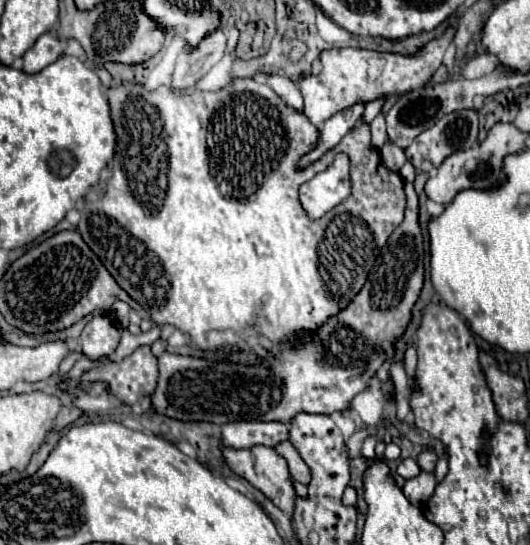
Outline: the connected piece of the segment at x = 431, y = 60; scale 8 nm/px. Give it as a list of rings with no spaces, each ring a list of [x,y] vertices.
[[[446,27],[442,35],[428,41],[412,55],[382,53],[382,51],[370,51],[358,47],[322,51],[318,55],[320,67],[310,75],[298,77],[298,87],[304,97],[304,115],[314,125],[320,125],[326,119],[330,119],[334,113],[354,105],[356,101],[368,103],[380,95],[400,95],[424,87],[432,77],[432,73],[441,65],[452,65],[456,52],[453,43],[454,33],[456,33],[454,27]]]

